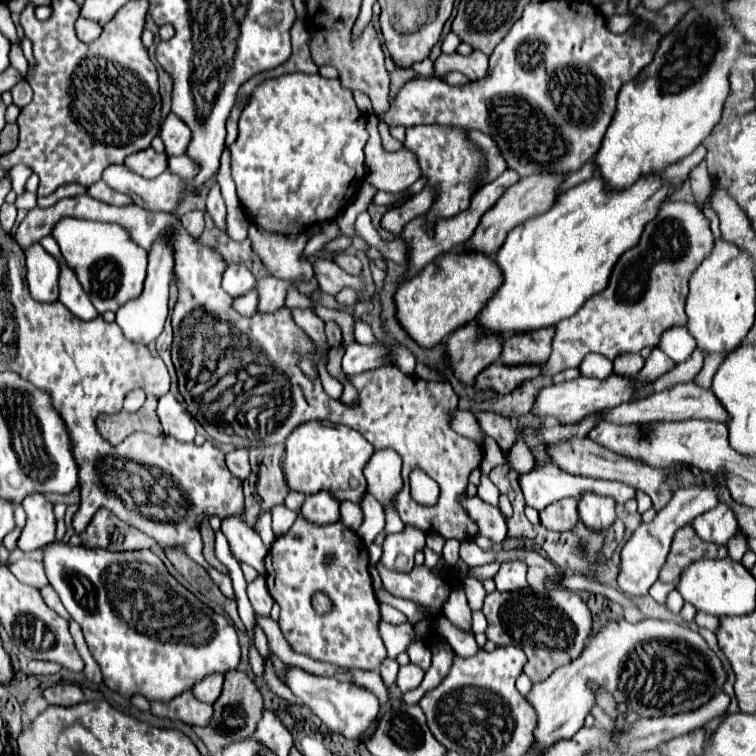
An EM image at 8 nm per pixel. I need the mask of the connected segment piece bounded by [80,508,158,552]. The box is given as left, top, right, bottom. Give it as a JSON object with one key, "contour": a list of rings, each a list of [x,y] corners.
{"contour":[[[100,508],[90,520],[88,528],[80,534],[82,544],[86,548],[104,548],[110,552],[126,552],[126,550],[150,550],[158,546],[156,540],[132,528],[118,516],[114,516],[108,508]]]}

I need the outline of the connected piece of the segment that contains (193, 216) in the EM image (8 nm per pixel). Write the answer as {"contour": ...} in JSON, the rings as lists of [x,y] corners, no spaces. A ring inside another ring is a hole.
{"contour":[[[194,210],[194,212],[188,212],[180,218],[182,226],[188,230],[188,234],[192,238],[200,238],[200,234],[204,232],[204,214],[200,210]]]}

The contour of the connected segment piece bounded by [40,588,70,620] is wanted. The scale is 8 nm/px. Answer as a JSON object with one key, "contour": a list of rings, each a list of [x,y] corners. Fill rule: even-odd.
{"contour":[[[42,588],[40,590],[42,592],[42,598],[44,598],[44,602],[54,610],[54,612],[58,612],[62,618],[66,618],[66,620],[70,620],[70,614],[66,612],[66,608],[62,606],[62,602],[60,602],[60,598],[58,598],[58,594],[56,592],[52,592],[52,588]]]}

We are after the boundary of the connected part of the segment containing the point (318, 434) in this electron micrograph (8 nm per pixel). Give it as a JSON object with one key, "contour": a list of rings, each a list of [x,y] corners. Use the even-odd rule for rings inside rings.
{"contour":[[[328,420],[322,422],[306,422],[298,426],[286,440],[286,480],[288,486],[302,494],[318,494],[330,492],[338,502],[350,500],[360,504],[366,494],[366,478],[364,466],[374,454],[374,446],[364,440],[352,428],[342,424],[330,424]]]}

